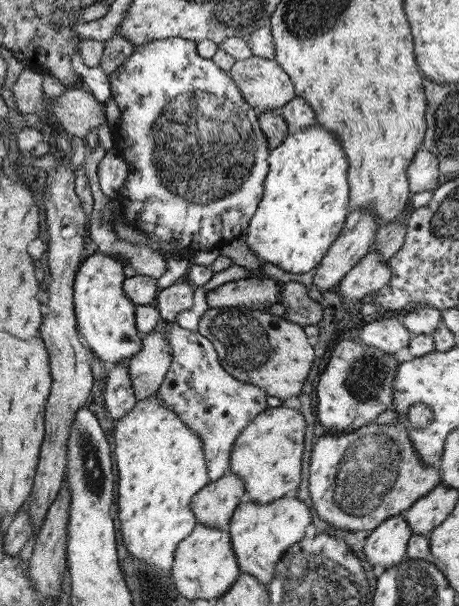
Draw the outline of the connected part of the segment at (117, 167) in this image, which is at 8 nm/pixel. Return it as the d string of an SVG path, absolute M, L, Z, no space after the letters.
M110 148L97 163L97 178L100 191L110 199L119 195L119 189L129 175L129 165L116 148Z

